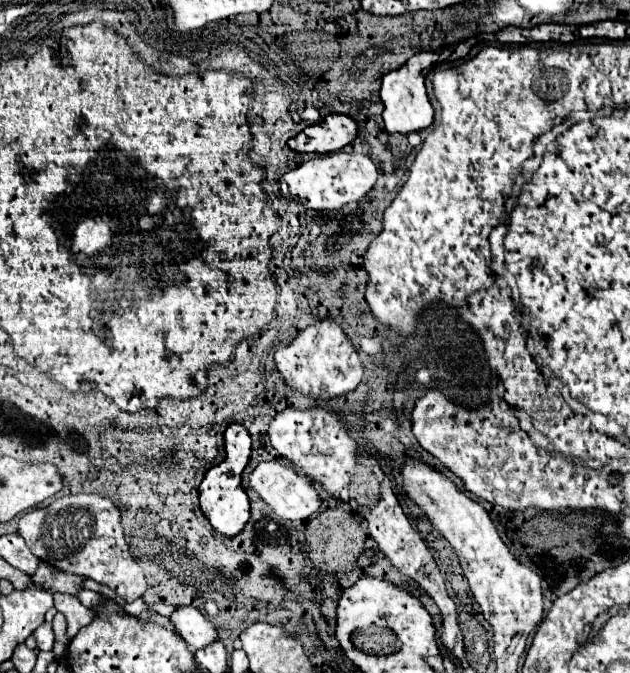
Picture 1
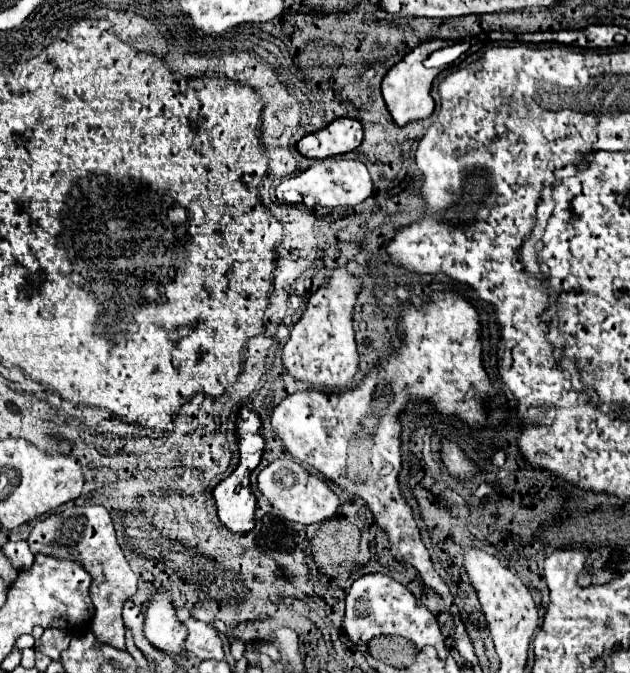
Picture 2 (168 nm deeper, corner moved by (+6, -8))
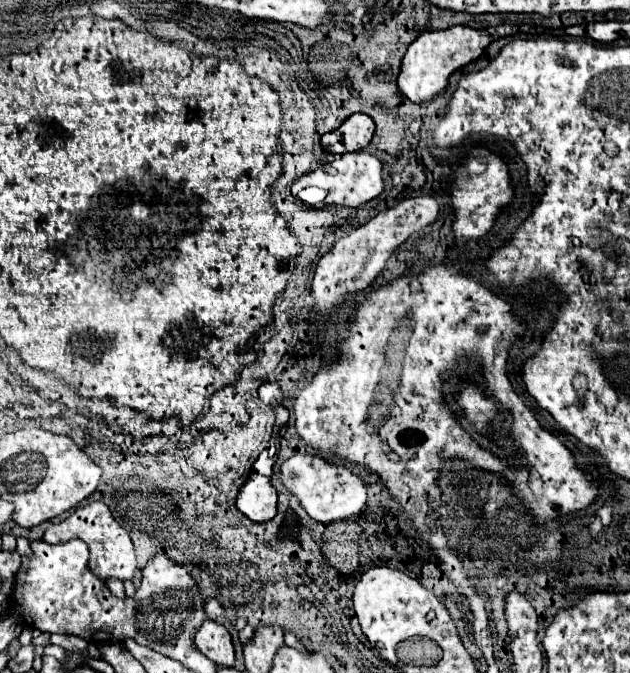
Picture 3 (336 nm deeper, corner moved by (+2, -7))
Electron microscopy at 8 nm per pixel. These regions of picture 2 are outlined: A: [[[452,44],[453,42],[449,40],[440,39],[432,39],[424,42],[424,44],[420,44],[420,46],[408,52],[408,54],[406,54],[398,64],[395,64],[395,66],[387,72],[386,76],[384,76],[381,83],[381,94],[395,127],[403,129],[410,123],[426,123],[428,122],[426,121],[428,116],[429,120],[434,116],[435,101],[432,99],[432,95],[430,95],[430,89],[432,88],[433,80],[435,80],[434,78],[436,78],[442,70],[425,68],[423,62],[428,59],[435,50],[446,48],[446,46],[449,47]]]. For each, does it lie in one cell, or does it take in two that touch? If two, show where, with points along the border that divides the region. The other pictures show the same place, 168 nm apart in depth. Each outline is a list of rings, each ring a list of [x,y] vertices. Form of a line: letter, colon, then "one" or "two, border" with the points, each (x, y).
A: one

